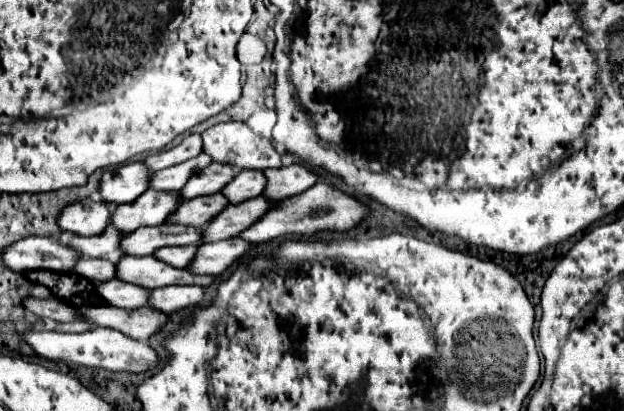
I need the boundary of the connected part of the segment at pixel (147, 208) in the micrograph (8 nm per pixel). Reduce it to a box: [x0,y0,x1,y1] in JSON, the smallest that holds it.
[111,189,181,233]

